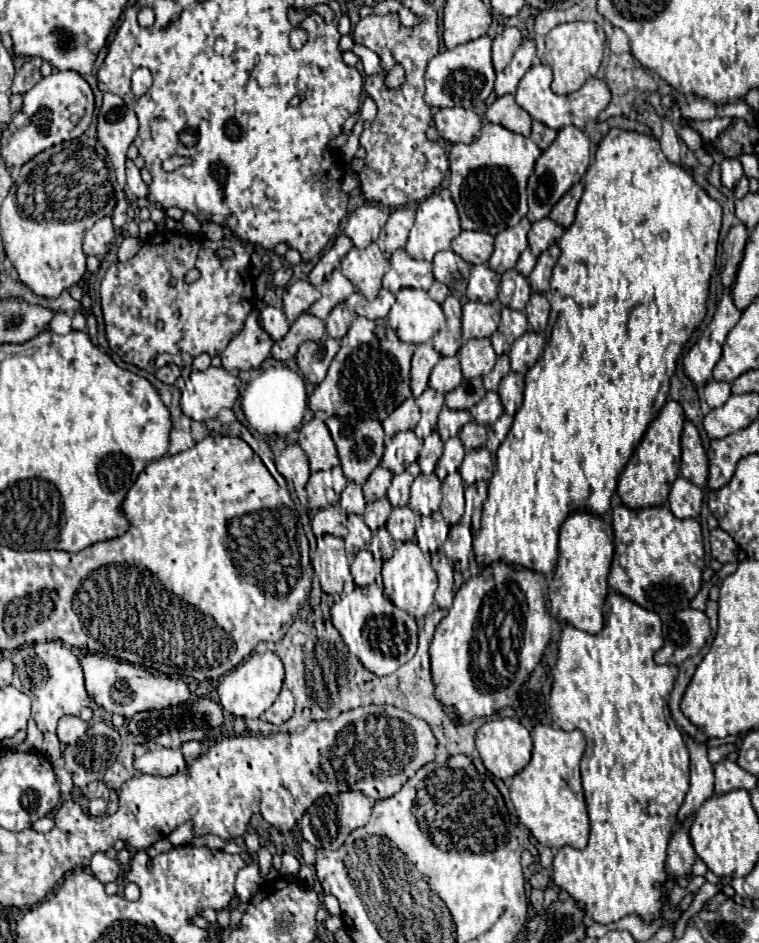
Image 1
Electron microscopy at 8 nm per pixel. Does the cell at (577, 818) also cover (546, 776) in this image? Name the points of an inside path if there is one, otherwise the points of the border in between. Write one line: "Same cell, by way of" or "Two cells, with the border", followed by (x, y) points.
Same cell, by way of (543, 784)

